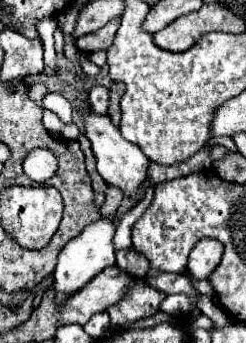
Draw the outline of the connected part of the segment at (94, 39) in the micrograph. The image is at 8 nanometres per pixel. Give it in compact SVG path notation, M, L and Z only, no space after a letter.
M115 17L115 19L109 21L105 27L97 29L97 31L93 31L93 33L89 33L89 35L79 37L79 39L77 39L77 47L79 47L81 51L89 51L89 53L91 53L91 51L99 51L99 49L109 49L109 45L113 43L115 33L117 33L117 29L119 29L119 23L121 23L121 19Z

